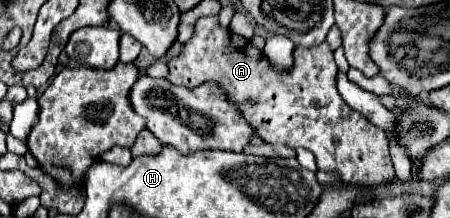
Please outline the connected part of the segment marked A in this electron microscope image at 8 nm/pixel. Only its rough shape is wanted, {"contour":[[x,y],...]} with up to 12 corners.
{"contour":[[203,17],[169,81],[217,81],[257,135],[343,185],[387,185],[387,135],[337,93],[327,43],[277,73]]}

